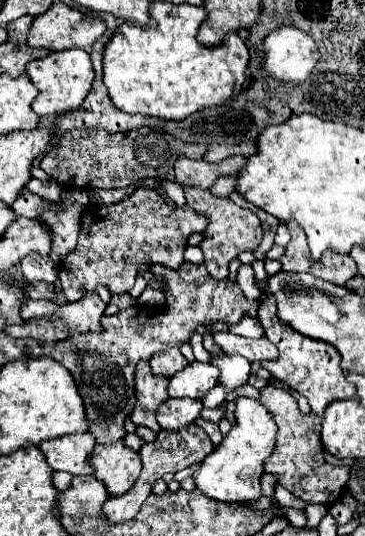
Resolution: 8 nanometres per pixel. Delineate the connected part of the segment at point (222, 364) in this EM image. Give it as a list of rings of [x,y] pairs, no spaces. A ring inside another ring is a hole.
[[[225,355],[225,357],[213,357],[211,361],[221,371],[219,383],[227,387],[227,391],[233,391],[235,387],[247,383],[251,363],[241,355]]]

